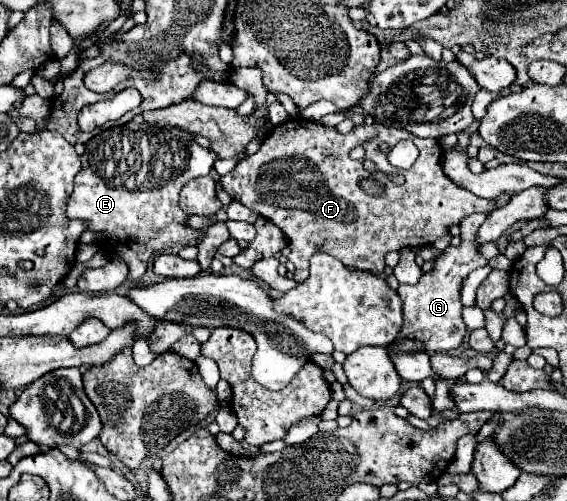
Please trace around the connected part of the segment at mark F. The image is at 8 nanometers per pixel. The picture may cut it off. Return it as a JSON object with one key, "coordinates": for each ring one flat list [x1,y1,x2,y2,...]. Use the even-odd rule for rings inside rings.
{"coordinates":[[297,117,281,125,275,125,267,133,267,137,261,143,261,149,255,155,241,159,231,173,221,177,221,187,231,195,231,199,243,203,251,211,273,221,287,235,289,247,291,247,289,261,295,265,293,275,297,283,303,283,307,279,309,259,317,251,337,257,345,267,353,267,359,271,371,271,379,275,385,269,385,255,389,251,431,245,435,239,449,235,449,227,459,225,463,217,473,215,473,213,489,215,493,209,497,209,497,201,477,197,471,191,455,185,441,169,441,155,443,155,443,147,435,139,419,139,405,129,395,129,395,127,385,127,381,123,373,123,373,125,359,125,351,133,341,135,333,127,325,127,321,123,313,123,313,121],[401,139,409,139,419,147,419,159,409,171,403,171,405,183,397,185,389,181,387,177,375,177,385,185,385,193,381,197,367,195,359,187,359,181,373,173,367,173,363,161,351,161,349,151,363,145,367,151,367,159,375,167,379,167,381,157,387,157,387,153,379,153,377,147,381,143,387,143,393,147]]}

